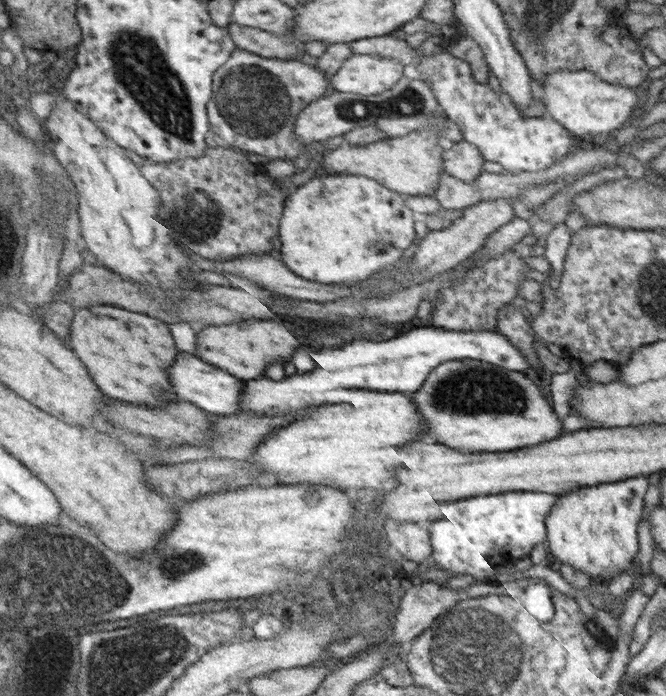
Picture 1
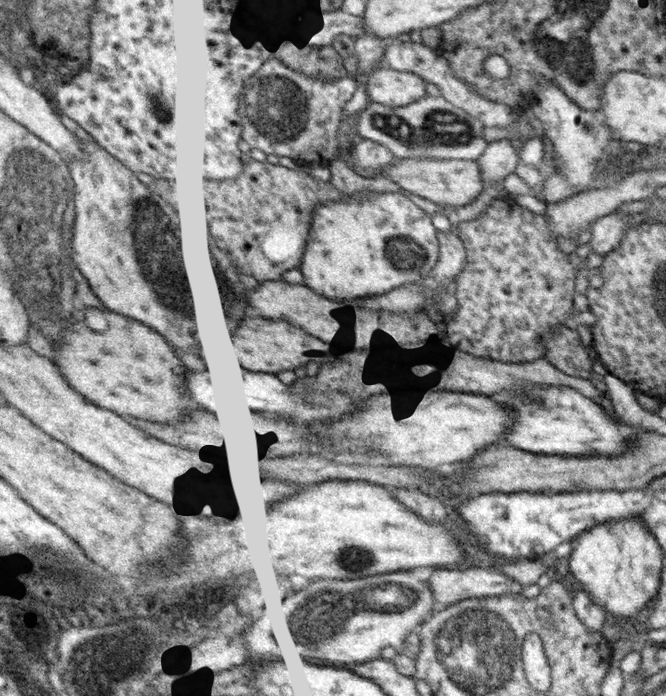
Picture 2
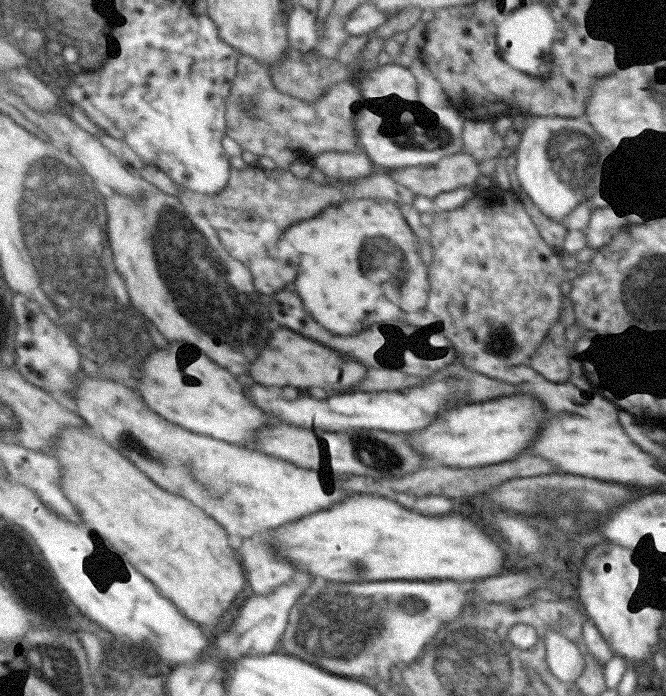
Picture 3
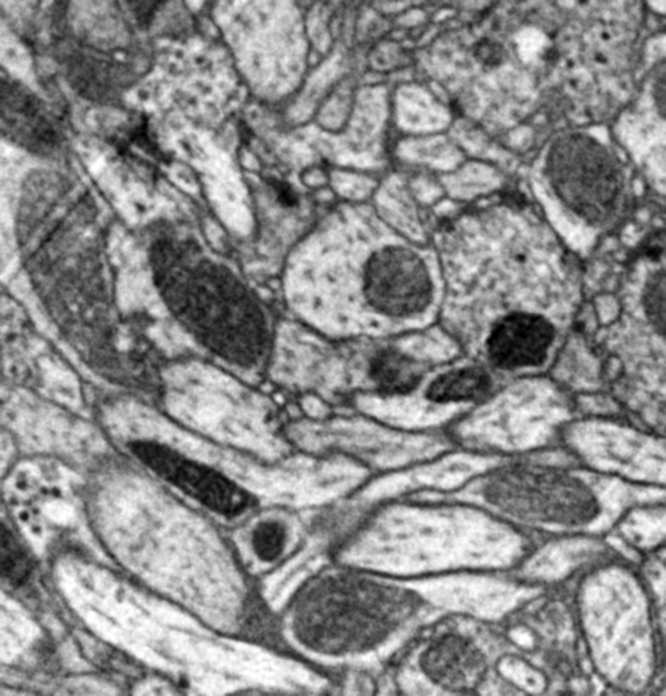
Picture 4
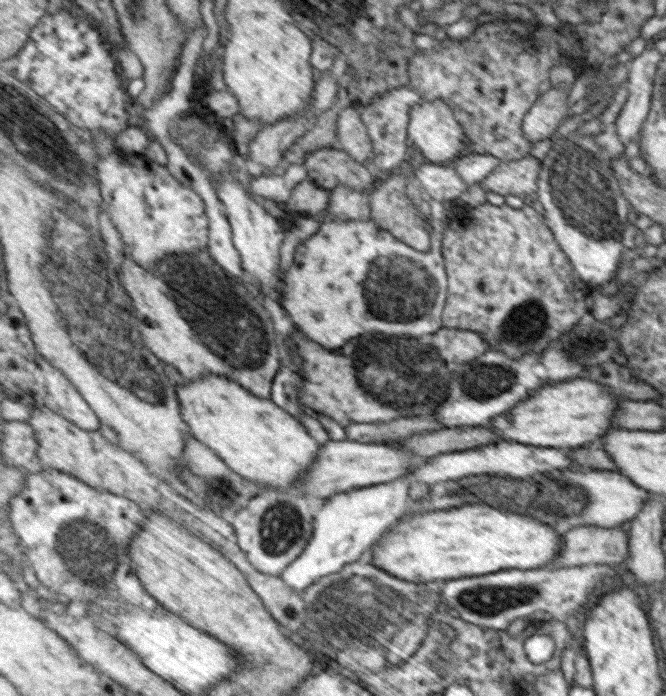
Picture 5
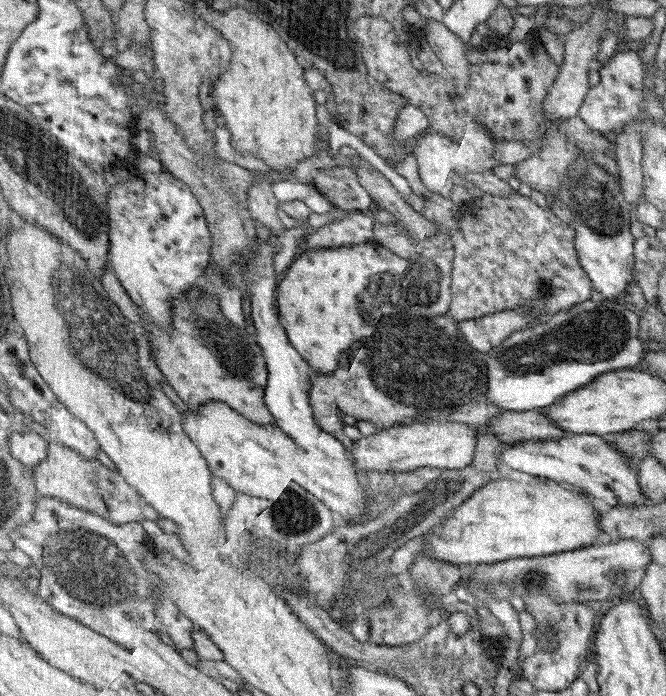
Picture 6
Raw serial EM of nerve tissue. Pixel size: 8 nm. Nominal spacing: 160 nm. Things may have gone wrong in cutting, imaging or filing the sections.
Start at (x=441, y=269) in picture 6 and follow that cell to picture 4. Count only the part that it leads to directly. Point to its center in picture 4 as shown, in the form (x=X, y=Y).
(x=354, y=275)

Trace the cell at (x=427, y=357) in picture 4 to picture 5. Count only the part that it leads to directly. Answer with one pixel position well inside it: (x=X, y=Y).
(x=456, y=346)

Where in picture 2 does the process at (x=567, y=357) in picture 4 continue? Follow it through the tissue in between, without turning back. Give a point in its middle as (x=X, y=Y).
(x=564, y=350)

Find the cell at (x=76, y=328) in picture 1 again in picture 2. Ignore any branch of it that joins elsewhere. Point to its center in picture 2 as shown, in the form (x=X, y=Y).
(x=125, y=368)

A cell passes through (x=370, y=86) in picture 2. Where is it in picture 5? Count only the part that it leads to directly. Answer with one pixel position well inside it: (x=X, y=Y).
(x=435, y=129)

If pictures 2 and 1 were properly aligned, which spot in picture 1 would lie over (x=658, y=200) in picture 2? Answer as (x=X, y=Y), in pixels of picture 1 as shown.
(x=632, y=195)

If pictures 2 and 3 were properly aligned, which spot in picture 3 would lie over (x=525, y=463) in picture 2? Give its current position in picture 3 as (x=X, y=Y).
(x=514, y=473)

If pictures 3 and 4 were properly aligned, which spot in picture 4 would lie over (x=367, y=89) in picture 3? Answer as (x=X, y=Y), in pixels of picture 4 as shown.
(x=379, y=95)

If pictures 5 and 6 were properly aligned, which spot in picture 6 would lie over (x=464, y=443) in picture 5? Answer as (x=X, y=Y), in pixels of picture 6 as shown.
(x=472, y=432)

